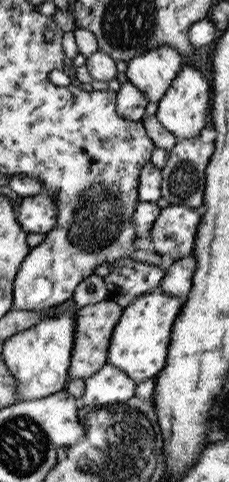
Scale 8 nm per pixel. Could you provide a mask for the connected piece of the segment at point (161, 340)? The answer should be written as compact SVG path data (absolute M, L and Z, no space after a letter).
M156 287L123 308L122 323L118 323L118 331L114 331L114 343L109 347L108 362L121 369L136 384L155 378L166 365L170 334L183 303L184 298L178 299Z

